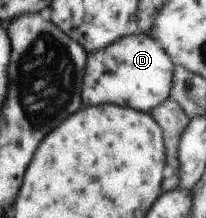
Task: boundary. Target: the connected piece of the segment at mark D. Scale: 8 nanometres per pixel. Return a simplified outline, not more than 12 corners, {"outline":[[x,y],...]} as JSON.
{"outline":[[148,35],[88,54],[82,102],[150,113],[175,64]]}

